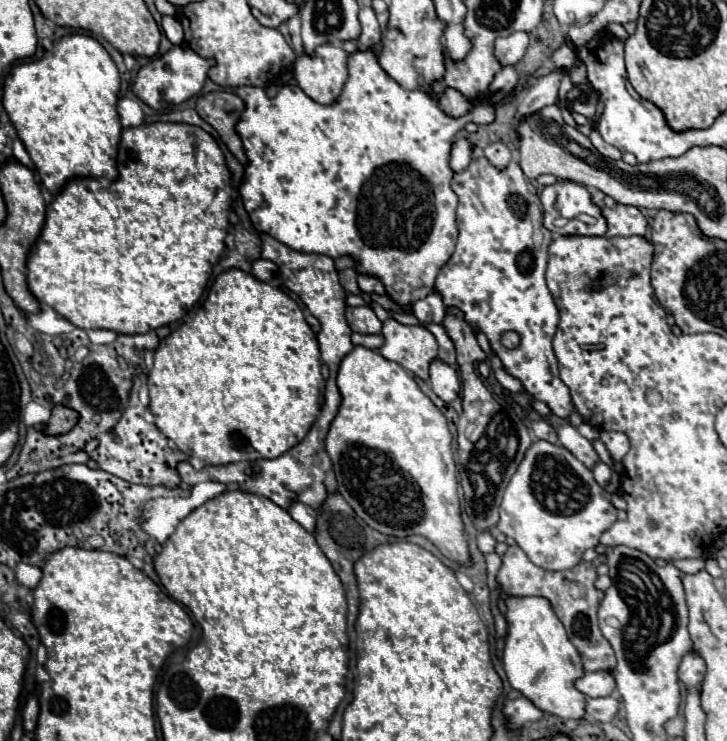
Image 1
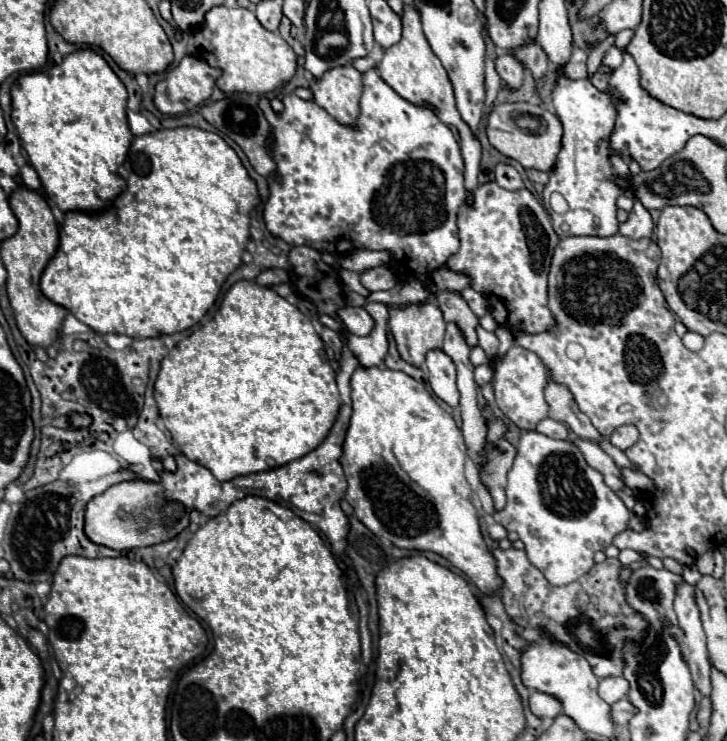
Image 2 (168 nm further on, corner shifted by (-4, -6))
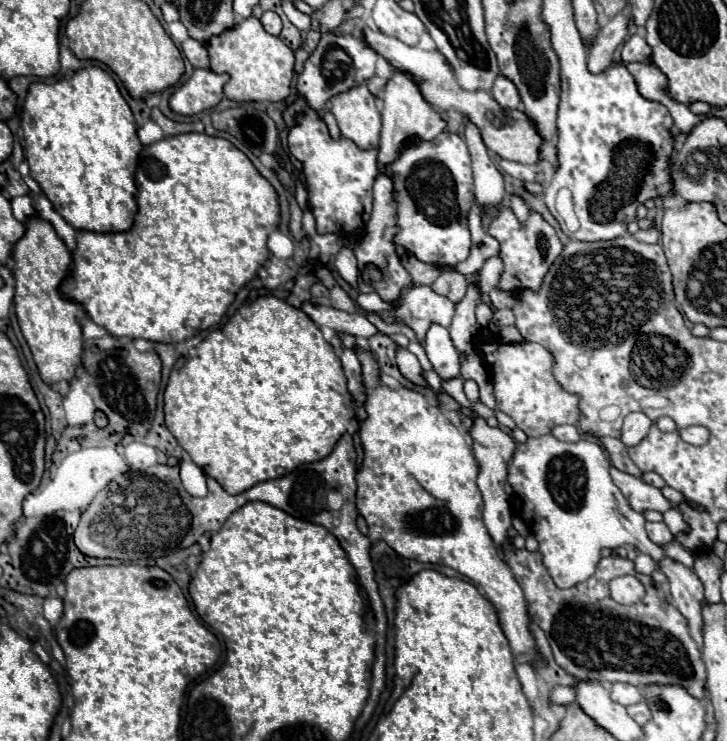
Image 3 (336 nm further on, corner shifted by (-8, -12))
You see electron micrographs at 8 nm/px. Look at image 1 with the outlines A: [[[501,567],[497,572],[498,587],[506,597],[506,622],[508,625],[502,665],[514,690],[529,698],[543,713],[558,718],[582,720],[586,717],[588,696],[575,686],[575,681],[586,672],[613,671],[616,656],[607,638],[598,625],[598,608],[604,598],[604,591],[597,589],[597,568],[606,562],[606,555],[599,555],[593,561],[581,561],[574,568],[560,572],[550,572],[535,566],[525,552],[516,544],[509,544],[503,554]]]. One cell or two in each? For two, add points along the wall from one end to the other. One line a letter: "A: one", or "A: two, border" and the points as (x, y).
A: two, border (506, 598), (533, 595), (545, 598), (568, 640), (578, 651), (586, 671)

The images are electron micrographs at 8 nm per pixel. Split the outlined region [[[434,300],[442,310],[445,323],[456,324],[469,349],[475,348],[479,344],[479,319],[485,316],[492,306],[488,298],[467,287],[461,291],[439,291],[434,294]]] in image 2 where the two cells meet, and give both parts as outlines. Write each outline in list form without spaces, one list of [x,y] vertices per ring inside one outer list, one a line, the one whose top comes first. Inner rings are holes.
[[[471,287],[464,288],[464,290],[458,291],[458,293],[459,295],[462,295],[463,300],[471,307],[471,310],[473,311],[473,314],[477,316],[477,319],[481,319],[485,316],[492,306],[486,296],[479,294],[479,292],[475,292]]]
[[[439,291],[434,294],[434,300],[442,310],[445,323],[456,324],[469,349],[475,348],[479,344],[477,334],[479,319],[463,300],[462,295],[459,295],[458,291]]]

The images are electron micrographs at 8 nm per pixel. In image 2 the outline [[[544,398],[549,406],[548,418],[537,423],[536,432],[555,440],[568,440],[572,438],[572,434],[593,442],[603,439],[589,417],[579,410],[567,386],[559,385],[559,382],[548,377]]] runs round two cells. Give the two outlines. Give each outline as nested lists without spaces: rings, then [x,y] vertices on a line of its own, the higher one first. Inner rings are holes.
[[[548,377],[544,398],[549,406],[548,417],[566,424],[573,436],[593,442],[603,439],[589,417],[579,410],[579,406],[577,406],[571,390],[568,390],[567,386],[559,385],[559,382],[552,381]]]
[[[549,417],[538,422],[535,431],[555,440],[568,440],[572,438],[571,431],[566,427],[566,424],[562,424]]]

